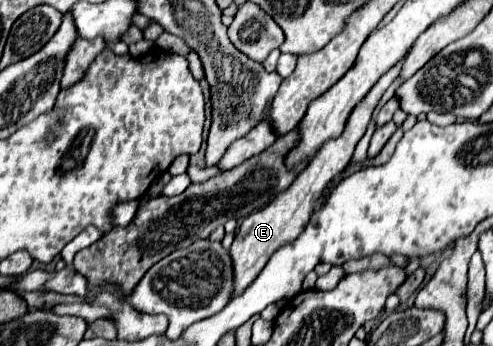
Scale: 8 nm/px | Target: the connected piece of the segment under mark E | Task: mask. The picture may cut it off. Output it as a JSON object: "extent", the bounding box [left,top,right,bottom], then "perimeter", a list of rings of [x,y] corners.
{"extent":[230,60,404,294],"perimeter":[[[400,60],[396,66],[392,66],[392,70],[388,70],[384,74],[384,78],[380,78],[380,82],[376,82],[376,86],[362,98],[362,102],[356,106],[356,110],[352,110],[352,114],[348,116],[344,132],[338,138],[326,140],[324,146],[320,146],[320,152],[310,160],[310,164],[296,176],[296,180],[284,192],[280,192],[266,208],[252,212],[242,222],[240,230],[236,232],[234,244],[230,248],[232,264],[234,264],[234,278],[236,278],[236,294],[240,294],[244,288],[248,288],[256,280],[260,270],[266,266],[268,258],[280,246],[296,240],[296,236],[304,230],[304,226],[308,224],[310,214],[316,208],[316,202],[318,202],[322,190],[328,186],[328,182],[334,176],[338,176],[348,166],[358,140],[364,136],[364,132],[366,132],[366,128],[368,128],[368,124],[372,120],[372,112],[374,112],[376,104],[380,102],[380,98],[386,92],[386,88],[398,78],[398,74],[402,70],[402,64],[404,64],[404,60]]]}

